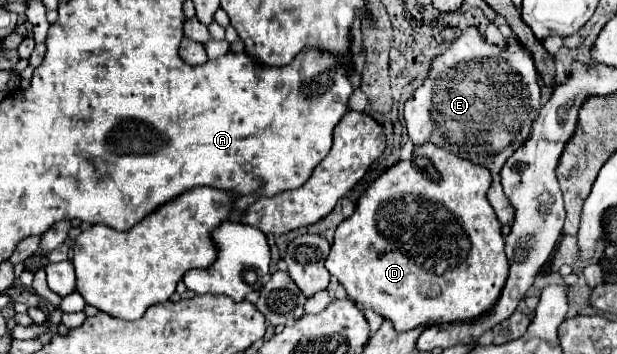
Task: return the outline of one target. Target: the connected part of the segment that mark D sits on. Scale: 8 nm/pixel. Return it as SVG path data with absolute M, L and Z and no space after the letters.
M426 142L422 146L414 148L412 158L408 160L400 160L394 166L390 166L388 170L384 170L368 188L366 192L358 198L356 202L356 210L350 218L346 218L344 222L340 222L340 226L336 228L334 234L334 242L330 248L330 254L326 258L326 268L332 276L338 278L338 282L346 288L348 298L352 298L360 308L366 310L374 310L376 314L380 314L382 318L392 320L394 328L398 332L406 332L410 328L416 328L420 324L448 324L448 322L466 322L466 320L474 320L480 314L484 314L490 306L494 306L494 302L498 300L498 294L508 278L508 260L504 252L504 238L500 232L500 222L486 198L486 192L492 184L492 176L488 172L488 168L480 166L480 164L472 164L470 160L464 160L440 146L434 146L432 142Z

